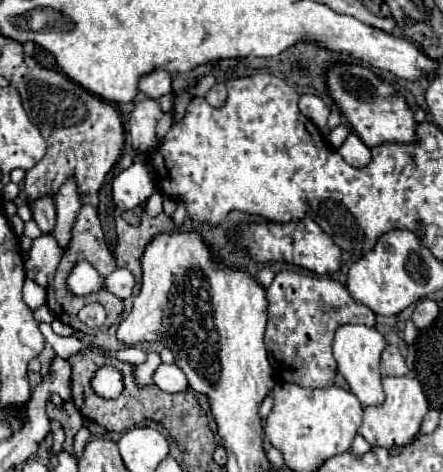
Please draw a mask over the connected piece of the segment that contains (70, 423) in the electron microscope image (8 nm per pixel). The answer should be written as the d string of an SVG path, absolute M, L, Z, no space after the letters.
M48 400L46 414L48 414L52 420L58 420L58 422L62 424L62 428L64 428L64 432L66 432L66 440L64 440L64 444L62 444L62 450L68 450L68 452L72 454L72 438L74 438L74 434L82 428L84 416L76 410L76 406L74 406L72 400L68 400L68 402L60 404L60 406L56 406L56 404L52 404L52 402Z

